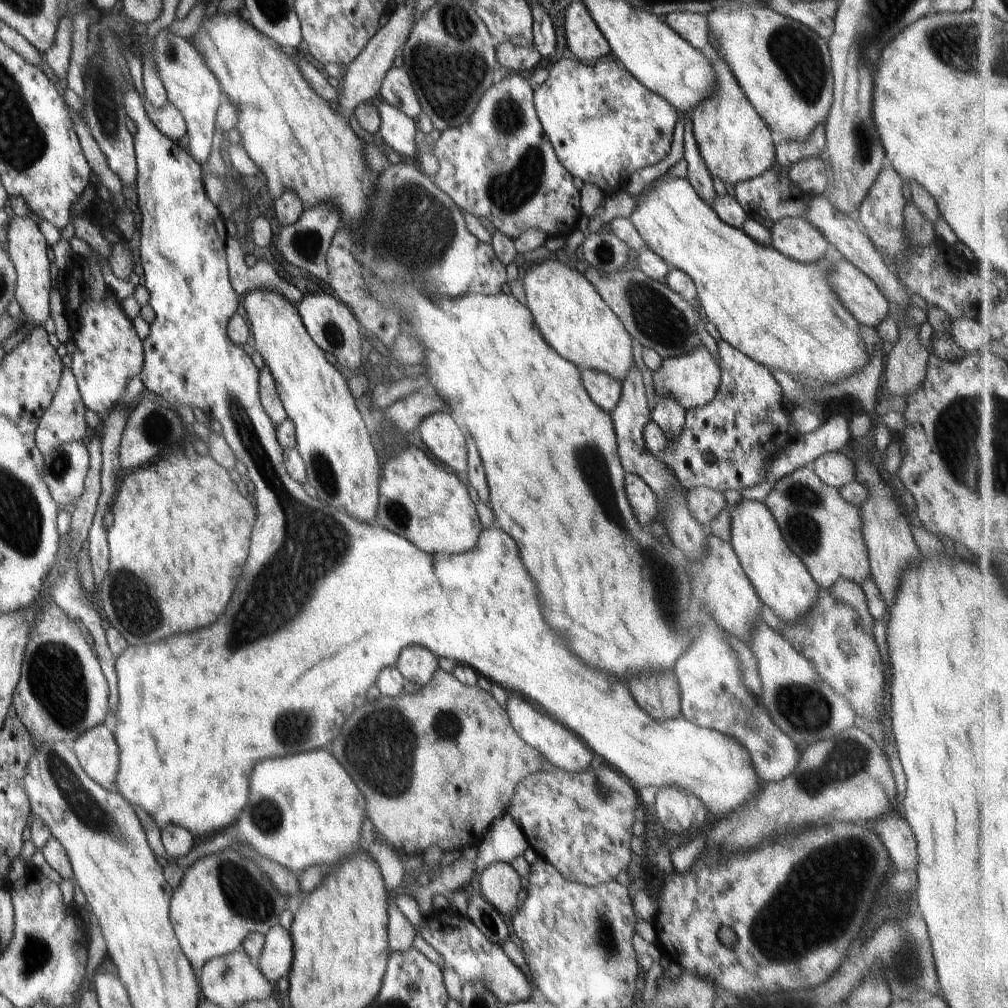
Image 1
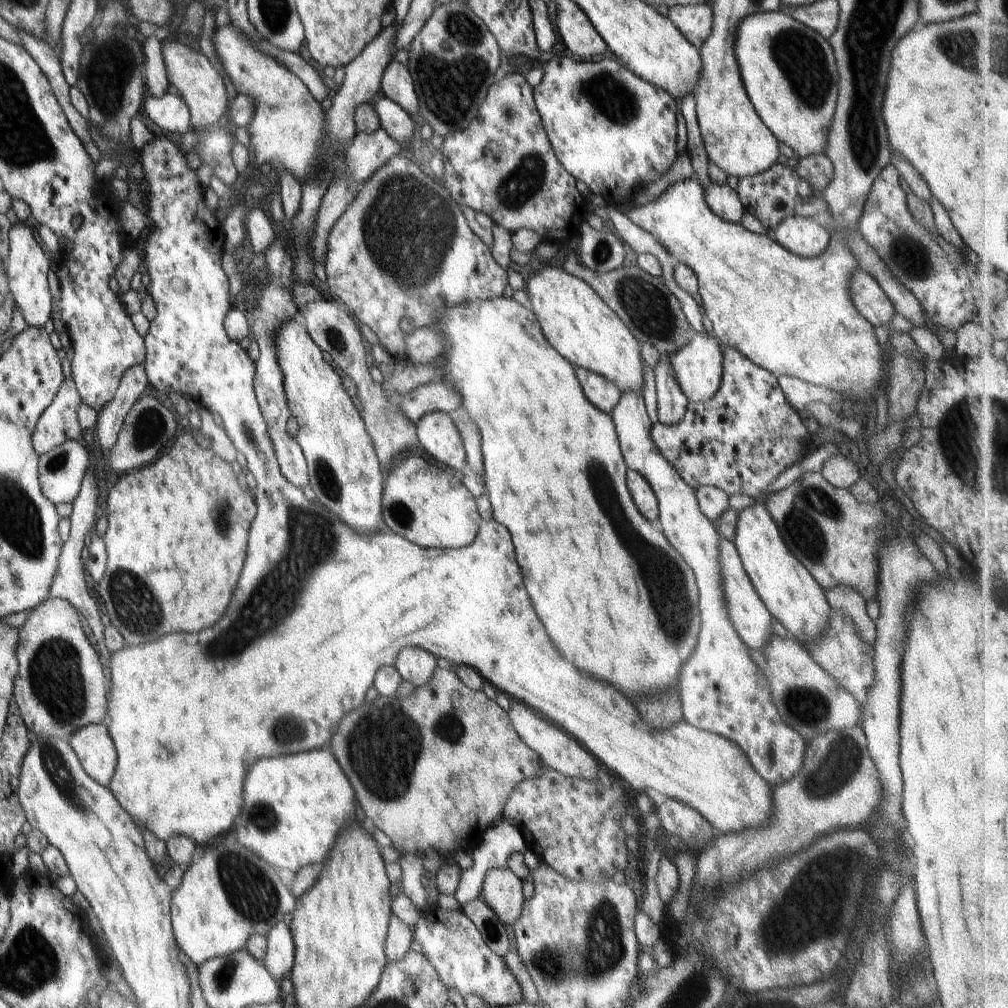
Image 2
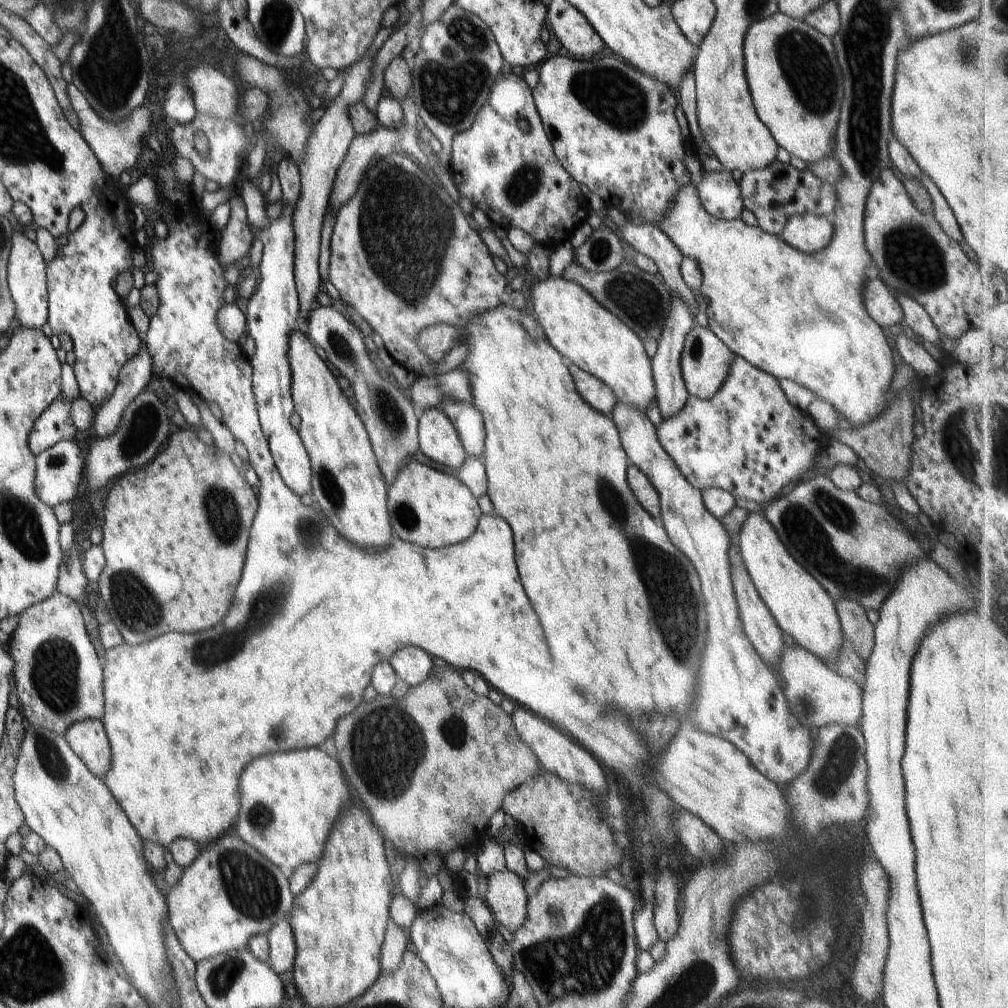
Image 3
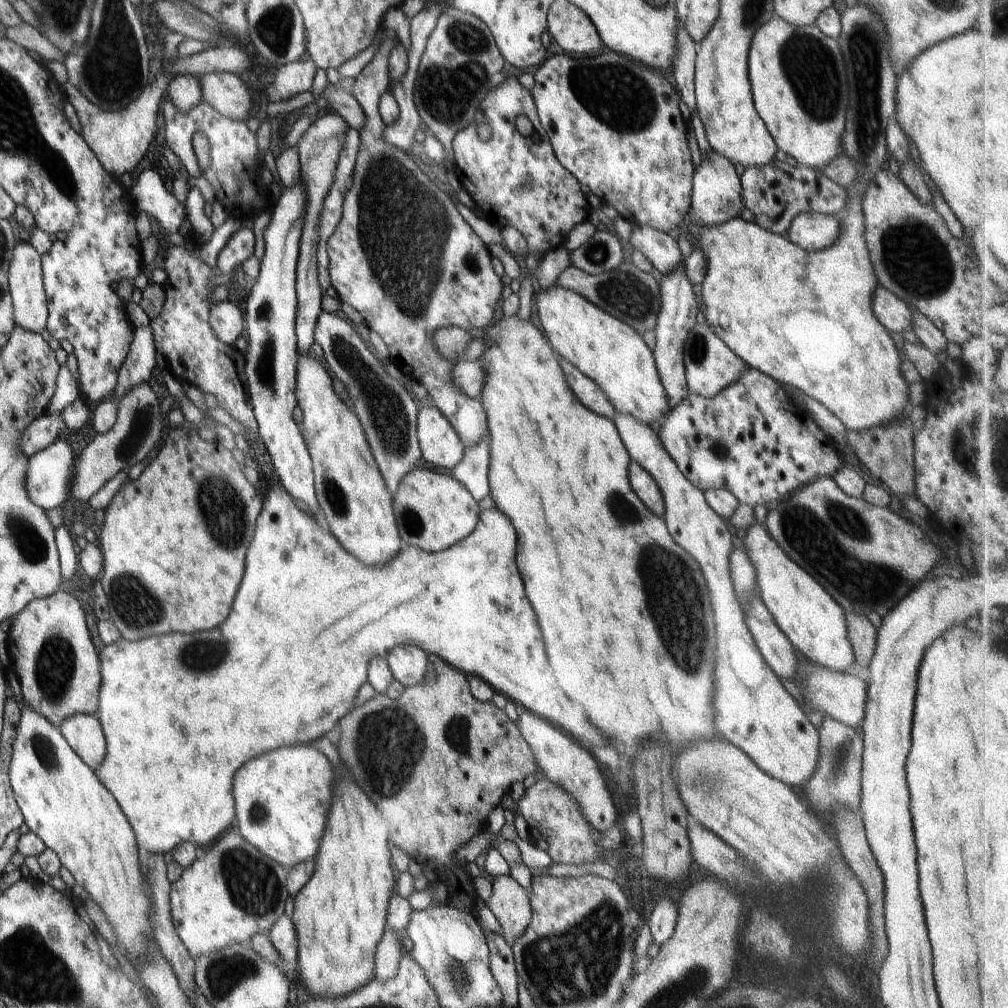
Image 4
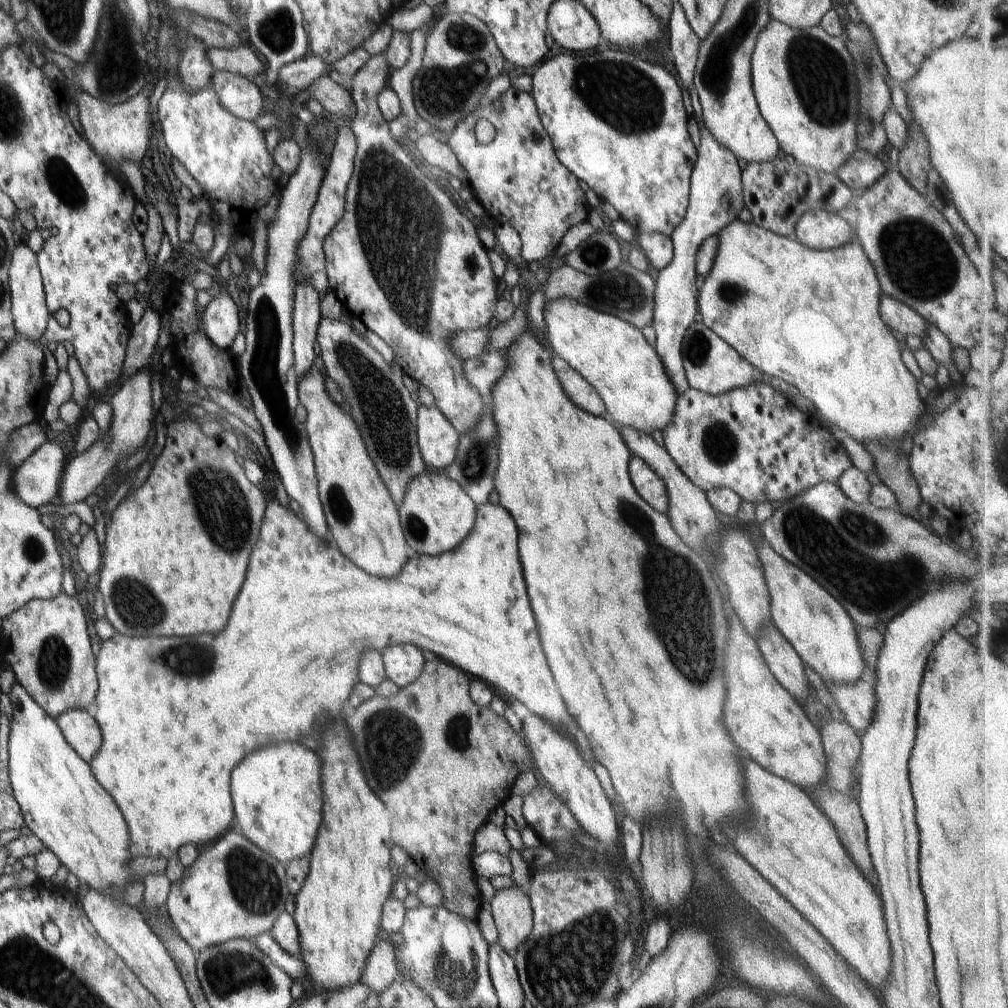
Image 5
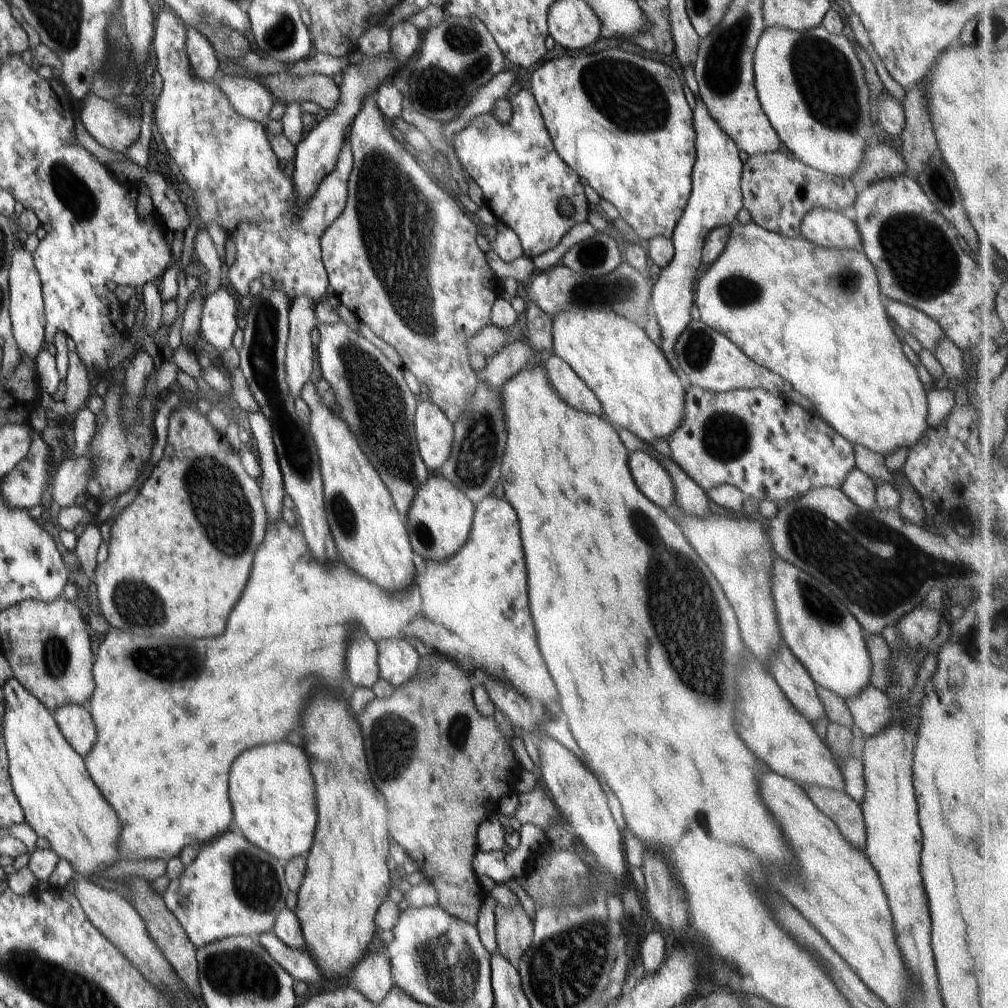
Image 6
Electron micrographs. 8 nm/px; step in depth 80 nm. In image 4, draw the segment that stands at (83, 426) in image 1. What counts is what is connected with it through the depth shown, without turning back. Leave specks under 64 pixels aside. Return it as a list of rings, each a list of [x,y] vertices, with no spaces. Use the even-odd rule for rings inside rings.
[[[44,413],[36,417],[21,436],[21,449],[30,458],[37,452],[50,446],[60,433],[64,432],[66,423],[61,413]]]

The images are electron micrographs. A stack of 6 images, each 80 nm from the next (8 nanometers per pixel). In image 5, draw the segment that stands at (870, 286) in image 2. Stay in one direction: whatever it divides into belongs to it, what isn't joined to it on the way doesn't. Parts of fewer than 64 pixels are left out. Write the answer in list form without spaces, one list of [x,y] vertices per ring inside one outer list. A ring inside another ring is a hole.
[[[886,294],[880,298],[880,318],[892,332],[898,332],[904,337],[918,336],[922,340],[926,330],[930,330],[930,322],[926,318]]]

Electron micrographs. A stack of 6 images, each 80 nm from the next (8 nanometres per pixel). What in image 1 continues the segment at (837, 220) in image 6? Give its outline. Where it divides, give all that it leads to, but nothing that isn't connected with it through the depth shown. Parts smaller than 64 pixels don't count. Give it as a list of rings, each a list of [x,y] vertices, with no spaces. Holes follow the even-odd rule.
[[[786,217],[770,228],[772,244],[778,252],[801,263],[818,263],[825,258],[829,242],[802,217]]]

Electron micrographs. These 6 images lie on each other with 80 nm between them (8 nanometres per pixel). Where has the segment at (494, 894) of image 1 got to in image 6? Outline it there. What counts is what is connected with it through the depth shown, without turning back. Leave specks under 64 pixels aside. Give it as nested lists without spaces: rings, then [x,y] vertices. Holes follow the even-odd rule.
[[[519,900],[510,908],[497,903],[494,914],[497,952],[517,969],[519,958],[533,939],[533,920],[528,917]]]

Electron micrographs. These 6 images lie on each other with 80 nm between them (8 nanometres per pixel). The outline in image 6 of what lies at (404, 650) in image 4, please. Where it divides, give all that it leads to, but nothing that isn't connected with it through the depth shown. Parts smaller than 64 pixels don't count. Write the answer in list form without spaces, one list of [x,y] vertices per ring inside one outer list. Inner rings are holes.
[[[406,639],[381,640],[376,644],[379,676],[402,688],[417,673],[421,656]]]

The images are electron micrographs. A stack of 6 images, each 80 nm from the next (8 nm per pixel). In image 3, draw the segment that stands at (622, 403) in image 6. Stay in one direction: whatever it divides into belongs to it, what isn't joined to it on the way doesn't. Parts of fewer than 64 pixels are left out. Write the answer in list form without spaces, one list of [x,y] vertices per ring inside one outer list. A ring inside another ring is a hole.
[[[549,274],[546,278],[534,280],[531,286],[529,309],[537,321],[542,325],[548,342],[578,368],[585,370],[592,376],[599,378],[615,394],[617,402],[635,406],[646,412],[646,408],[655,401],[655,384],[651,367],[651,360],[646,354],[641,338],[634,334],[617,316],[614,316],[576,282],[566,280],[563,275]]]

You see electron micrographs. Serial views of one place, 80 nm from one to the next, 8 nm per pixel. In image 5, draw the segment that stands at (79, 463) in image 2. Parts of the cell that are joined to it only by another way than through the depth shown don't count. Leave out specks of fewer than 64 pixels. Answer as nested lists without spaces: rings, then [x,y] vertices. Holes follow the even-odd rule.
[[[44,442],[23,464],[13,470],[10,488],[24,504],[32,508],[57,504],[60,478],[65,465],[64,450],[58,444]]]

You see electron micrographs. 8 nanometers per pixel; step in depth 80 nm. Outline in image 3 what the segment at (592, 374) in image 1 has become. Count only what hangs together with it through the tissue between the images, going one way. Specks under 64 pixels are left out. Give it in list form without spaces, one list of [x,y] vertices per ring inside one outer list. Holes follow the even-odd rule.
[[[567,362],[567,367],[578,394],[594,410],[610,417],[616,406],[617,398],[609,386],[605,385],[599,378],[578,368],[573,362]]]

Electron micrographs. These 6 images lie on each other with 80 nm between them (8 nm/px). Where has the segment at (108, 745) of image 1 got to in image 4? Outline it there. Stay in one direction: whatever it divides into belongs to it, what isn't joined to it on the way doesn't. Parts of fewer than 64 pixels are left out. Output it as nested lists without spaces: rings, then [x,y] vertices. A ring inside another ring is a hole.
[[[77,714],[67,718],[58,728],[70,748],[94,772],[106,756],[107,742],[94,715]]]

